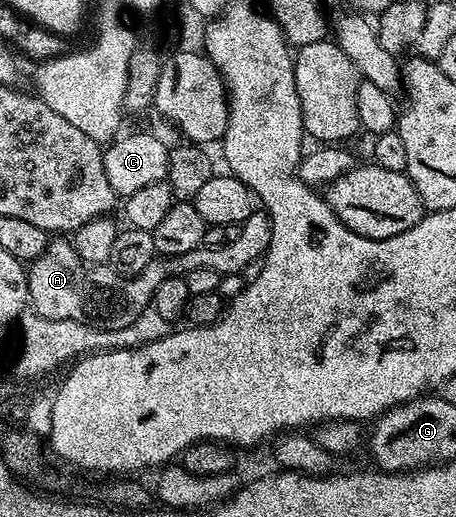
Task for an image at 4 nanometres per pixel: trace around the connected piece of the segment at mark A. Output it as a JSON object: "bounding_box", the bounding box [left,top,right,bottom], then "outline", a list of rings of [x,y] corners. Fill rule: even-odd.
{"bounding_box":[26,238,171,331],"outline":[[[66,238],[49,241],[40,258],[29,261],[26,281],[30,291],[29,307],[46,319],[75,320],[91,328],[116,331],[127,327],[151,307],[156,286],[171,275],[167,261],[156,258],[139,276],[119,276],[113,268],[103,264],[93,266],[82,260],[73,243]]]}

